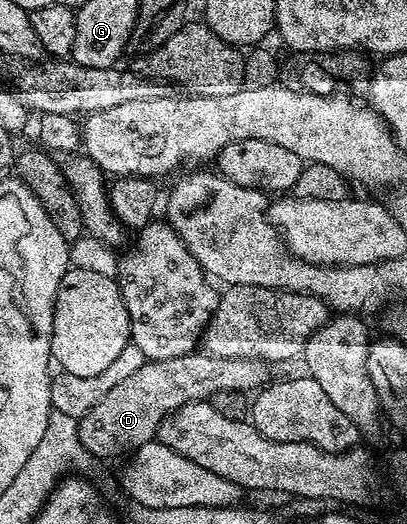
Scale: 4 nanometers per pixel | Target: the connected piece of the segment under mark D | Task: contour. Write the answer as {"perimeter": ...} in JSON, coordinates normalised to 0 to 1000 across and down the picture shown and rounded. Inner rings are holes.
{"perimeter":[[[467,676],[440,683],[410,683],[408,687],[359,687],[332,714],[319,714],[302,729],[285,733],[275,744],[253,752],[253,761],[236,775],[224,775],[214,790],[204,790],[189,805],[189,828],[199,849],[233,874],[248,870],[314,872],[339,863],[356,847],[378,845],[386,823],[400,798],[418,794],[440,775],[477,771],[491,763],[511,765],[533,748],[600,748],[619,750],[639,744],[663,731],[663,697],[646,687],[617,683],[538,683],[511,676]]]}

